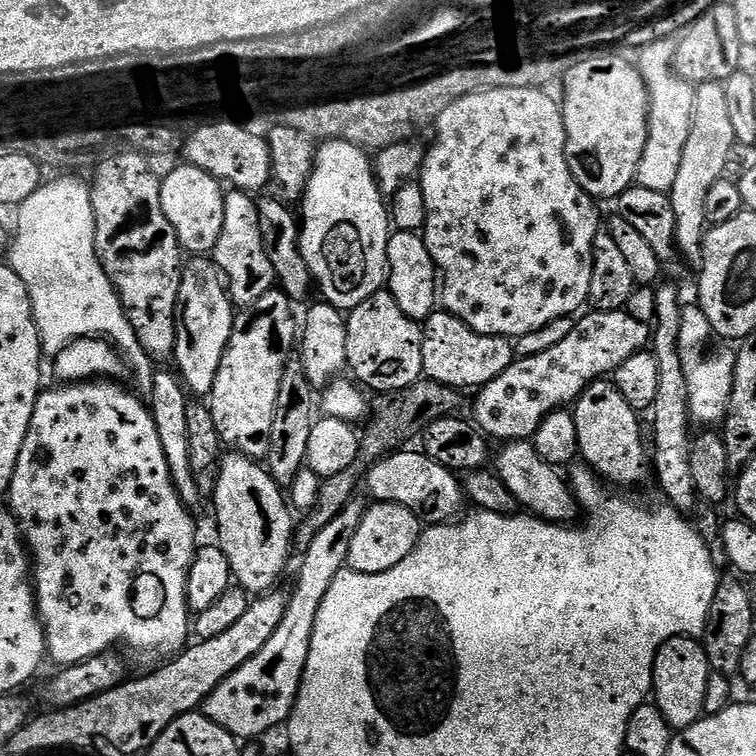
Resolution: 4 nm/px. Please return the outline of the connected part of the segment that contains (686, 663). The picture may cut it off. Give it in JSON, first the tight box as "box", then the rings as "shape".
{"box":[652,636,710,730],"shape":[[[675,636],[667,640],[658,650],[652,675],[654,703],[673,730],[688,728],[704,715],[706,702],[706,682],[710,675],[704,645],[690,636]]]}

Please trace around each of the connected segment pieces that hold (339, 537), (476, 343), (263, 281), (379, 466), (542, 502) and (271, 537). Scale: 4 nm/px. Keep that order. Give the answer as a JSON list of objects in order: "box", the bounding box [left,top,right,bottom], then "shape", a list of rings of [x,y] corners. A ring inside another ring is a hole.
[{"box":[202,498,365,742],"shape":[[[354,498],[333,518],[323,530],[318,530],[314,542],[299,557],[300,569],[296,572],[296,586],[290,590],[286,614],[278,622],[278,630],[270,634],[270,642],[242,666],[238,666],[222,683],[205,698],[202,711],[210,722],[218,722],[222,730],[235,736],[237,741],[252,742],[256,736],[264,736],[271,728],[285,723],[292,714],[300,693],[300,683],[310,654],[310,638],[314,634],[314,618],[318,618],[318,606],[330,590],[330,582],[345,571],[350,554],[350,542],[362,523],[365,501]]]},{"box":[422,310,514,390],"shape":[[[437,310],[423,321],[422,366],[429,380],[457,390],[479,390],[489,384],[502,370],[509,368],[514,359],[514,344],[509,337],[478,334],[454,314]]]},{"box":[214,190,276,306],"shape":[[[228,190],[224,194],[224,205],[226,206],[226,218],[222,222],[222,238],[218,238],[214,253],[214,263],[220,269],[228,289],[228,295],[232,297],[233,305],[247,306],[258,302],[262,294],[273,291],[276,284],[274,266],[270,266],[270,258],[264,249],[262,242],[262,230],[258,226],[258,210],[256,200],[249,193],[239,190]]]},{"box":[366,450,466,526],"shape":[[[401,450],[393,452],[391,456],[384,456],[368,469],[366,488],[368,484],[368,492],[373,496],[371,499],[406,506],[428,526],[455,521],[461,515],[460,507],[466,504],[464,489],[457,473],[434,462],[423,451],[408,451],[412,450]]]},{"box":[494,439,578,525],"shape":[[[531,439],[509,440],[503,445],[500,453],[495,453],[494,471],[501,482],[514,494],[521,509],[525,513],[537,516],[539,520],[546,520],[550,524],[567,525],[578,513],[576,497],[572,495],[569,481],[559,467],[542,458],[538,450],[532,445]]]},{"box":[210,451,294,594],"shape":[[[229,451],[220,461],[216,488],[211,494],[210,503],[216,507],[216,524],[220,527],[218,546],[230,562],[235,583],[249,594],[273,591],[288,564],[288,551],[291,553],[294,548],[294,512],[281,485],[276,483],[263,463],[251,456]]]}]

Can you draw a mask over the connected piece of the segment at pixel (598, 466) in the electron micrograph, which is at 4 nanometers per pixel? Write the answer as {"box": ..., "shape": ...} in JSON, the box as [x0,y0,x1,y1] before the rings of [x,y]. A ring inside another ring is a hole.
{"box":[571,378,650,490],"shape":[[[605,378],[595,380],[594,383],[588,384],[586,390],[576,399],[574,407],[571,409],[574,418],[574,426],[578,426],[578,456],[587,467],[591,468],[601,480],[609,485],[617,486],[621,484],[621,489],[632,490],[636,488],[644,479],[650,476],[650,452],[646,447],[646,440],[640,437],[640,420],[637,409],[622,398],[622,390],[618,390],[615,379]]]}

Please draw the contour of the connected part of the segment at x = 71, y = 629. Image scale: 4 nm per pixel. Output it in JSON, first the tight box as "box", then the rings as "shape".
{"box":[6,382,198,666],"shape":[[[64,382],[56,386],[60,388],[52,388],[49,392],[48,389],[41,391],[36,399],[28,433],[22,442],[22,450],[18,454],[18,462],[14,466],[12,481],[6,493],[9,504],[7,507],[13,518],[20,523],[22,539],[30,557],[36,612],[40,616],[40,625],[44,628],[44,646],[56,666],[81,664],[83,660],[113,651],[117,647],[115,644],[125,644],[126,647],[133,648],[136,652],[145,652],[148,656],[171,658],[189,643],[190,613],[185,590],[190,566],[198,551],[193,513],[176,493],[170,466],[166,466],[166,454],[162,454],[162,442],[158,439],[158,426],[154,426],[151,407],[116,384],[119,383]]]}

